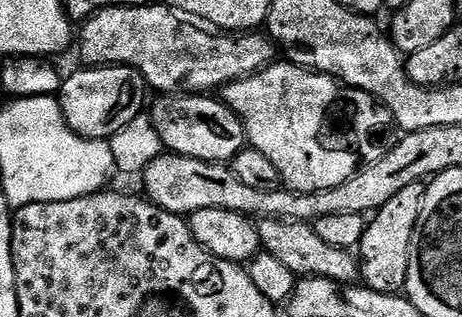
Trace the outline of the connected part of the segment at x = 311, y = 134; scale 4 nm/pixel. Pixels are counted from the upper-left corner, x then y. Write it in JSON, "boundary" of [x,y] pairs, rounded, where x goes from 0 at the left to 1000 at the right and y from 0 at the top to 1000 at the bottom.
{"boundary":[[[595,192],[550,237],[489,265],[478,278],[476,309],[515,360],[539,461],[571,483],[571,495],[597,521],[610,590],[623,603],[684,609],[693,596],[719,596],[719,584],[745,584],[786,517],[812,514],[835,489],[848,461],[844,423],[857,413],[848,356],[797,293],[626,192]]]}

